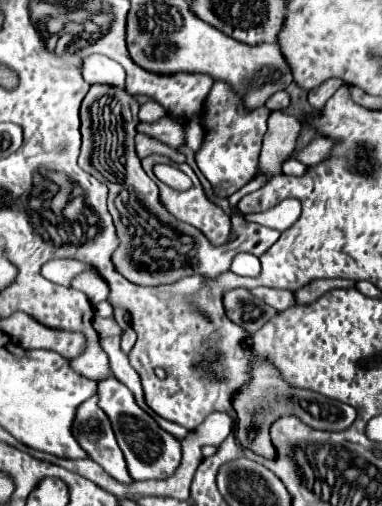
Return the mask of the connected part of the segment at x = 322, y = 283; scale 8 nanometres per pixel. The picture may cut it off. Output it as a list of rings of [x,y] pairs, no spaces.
[[[319,279],[314,280],[295,292],[296,305],[308,305],[333,289],[347,289],[353,287],[355,281],[349,279]]]

